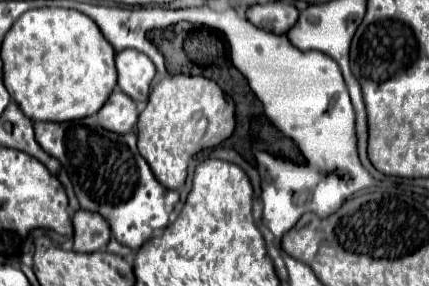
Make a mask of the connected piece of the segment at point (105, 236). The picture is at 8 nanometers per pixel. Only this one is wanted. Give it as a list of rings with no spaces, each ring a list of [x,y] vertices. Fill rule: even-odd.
[[[79,209],[73,215],[73,251],[93,253],[107,245],[111,231],[107,221],[99,213]]]

